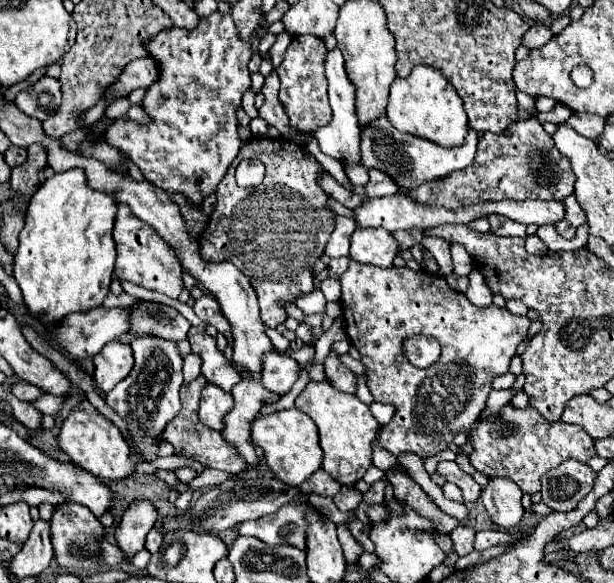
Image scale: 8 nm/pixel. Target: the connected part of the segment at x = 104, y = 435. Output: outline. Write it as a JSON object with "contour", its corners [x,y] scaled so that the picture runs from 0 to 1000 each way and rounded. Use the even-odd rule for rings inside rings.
{"contour":[[[135,688],[132,695],[125,695],[125,702],[112,708],[112,715],[99,729],[99,739],[93,746],[93,756],[96,756],[96,770],[106,780],[112,780],[112,787],[119,794],[125,794],[129,801],[148,808],[151,815],[158,815],[164,822],[181,822],[181,825],[204,822],[204,818],[210,818],[220,808],[230,808],[233,813],[249,813],[254,804],[283,808],[295,801],[311,801],[322,813],[327,813],[336,803],[327,794],[321,794],[321,791],[303,787],[285,779],[257,784],[246,794],[213,787],[213,770],[204,760],[197,739],[181,722],[174,722],[171,715],[164,715],[164,708],[151,695],[145,695],[142,688]],[[129,705],[138,708],[138,715],[129,715]]]}

